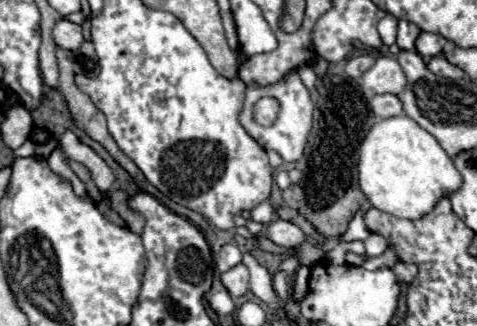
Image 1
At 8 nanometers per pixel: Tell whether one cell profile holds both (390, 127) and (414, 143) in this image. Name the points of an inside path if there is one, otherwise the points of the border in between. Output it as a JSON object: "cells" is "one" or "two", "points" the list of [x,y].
{"cells":"one","points":[[409,128]]}

